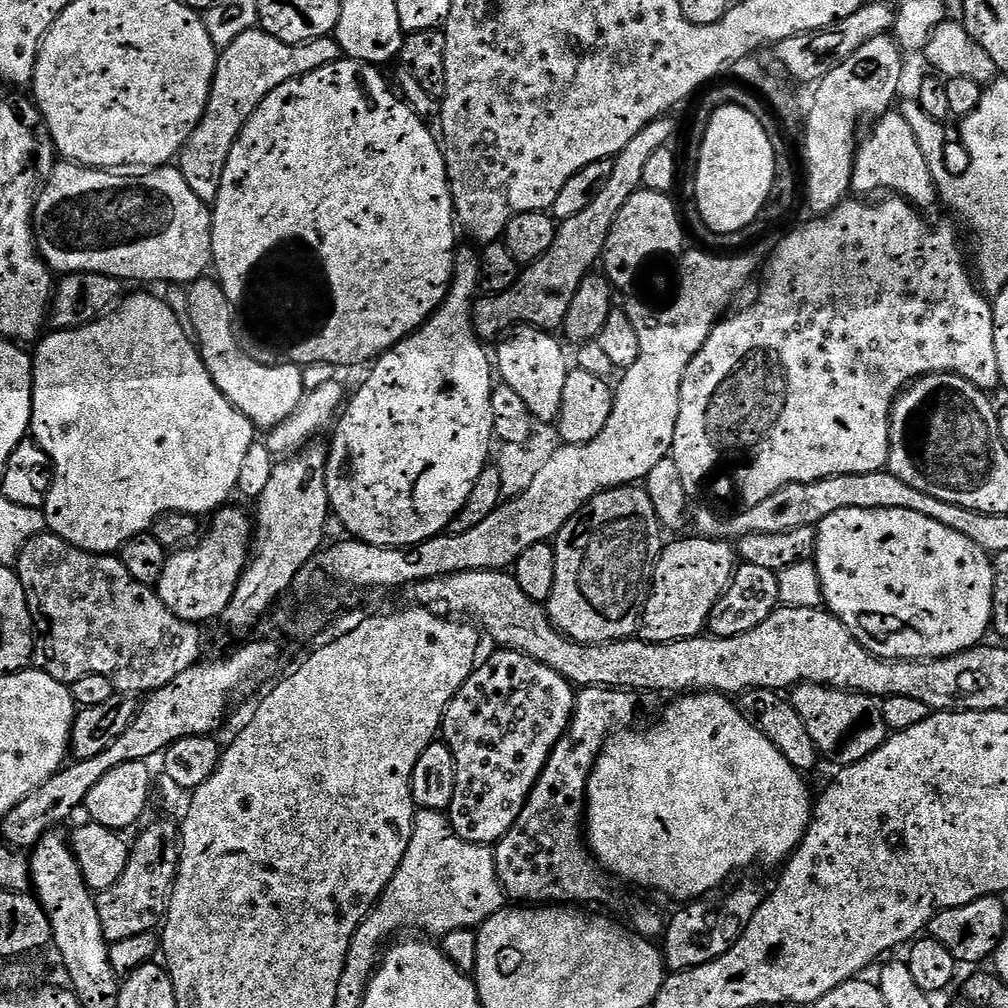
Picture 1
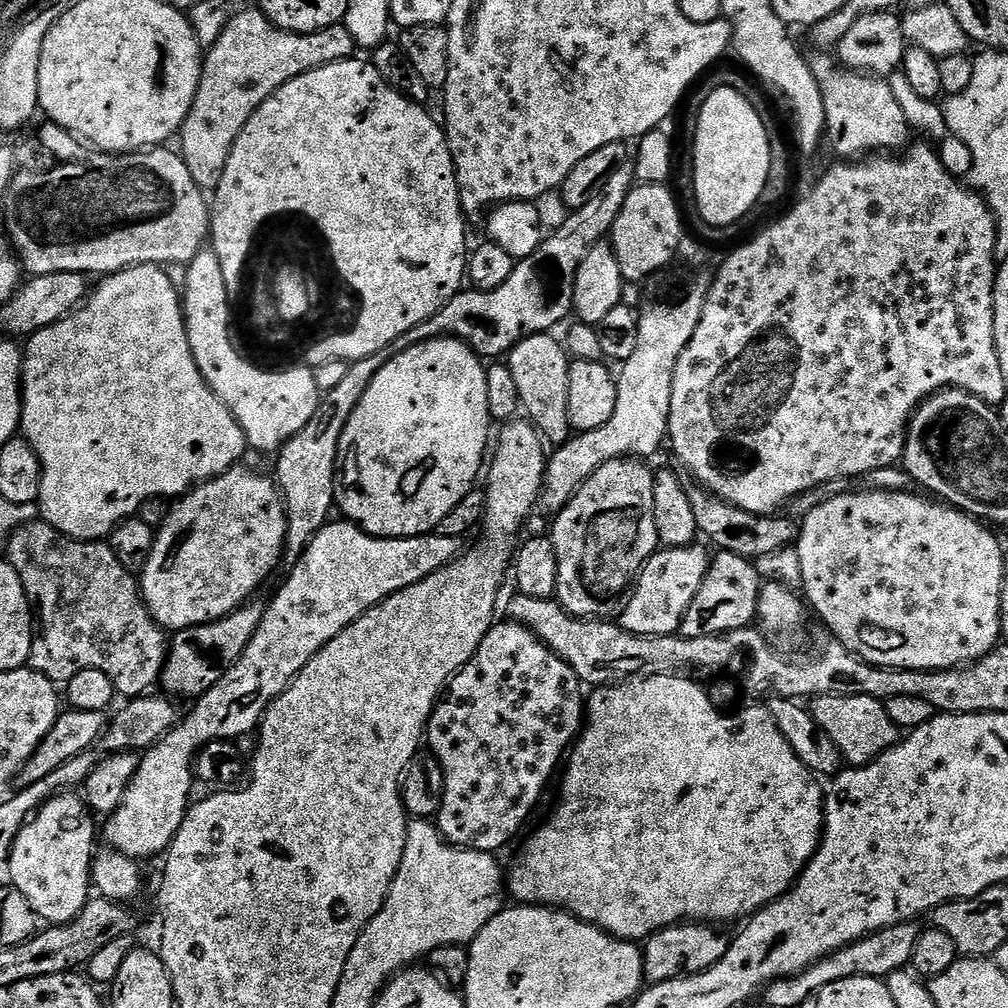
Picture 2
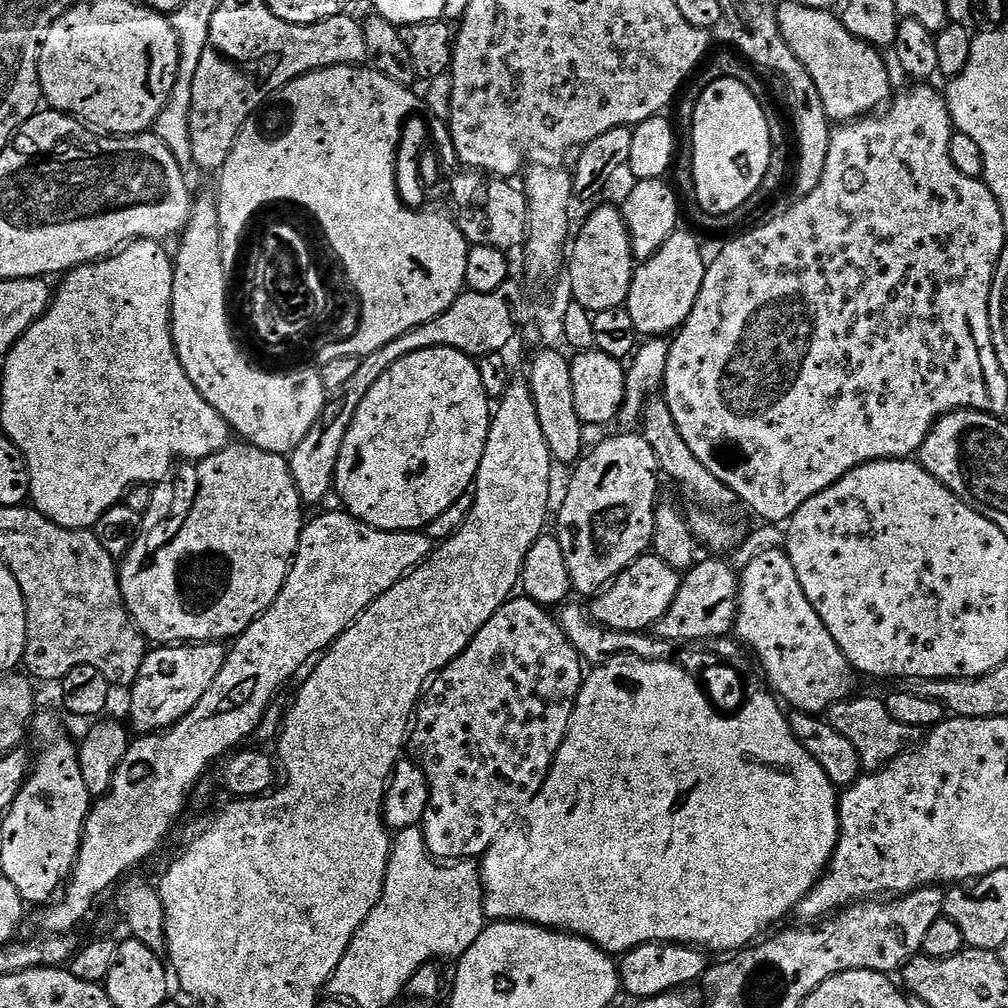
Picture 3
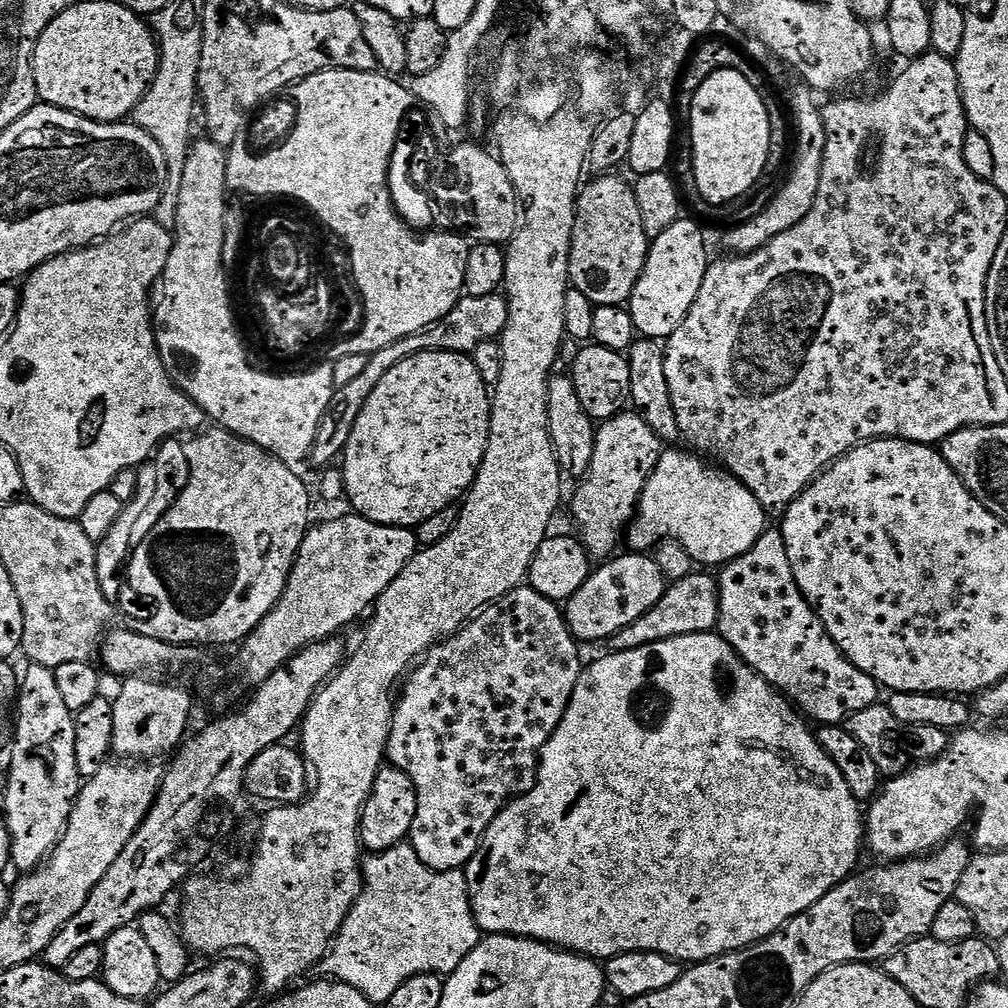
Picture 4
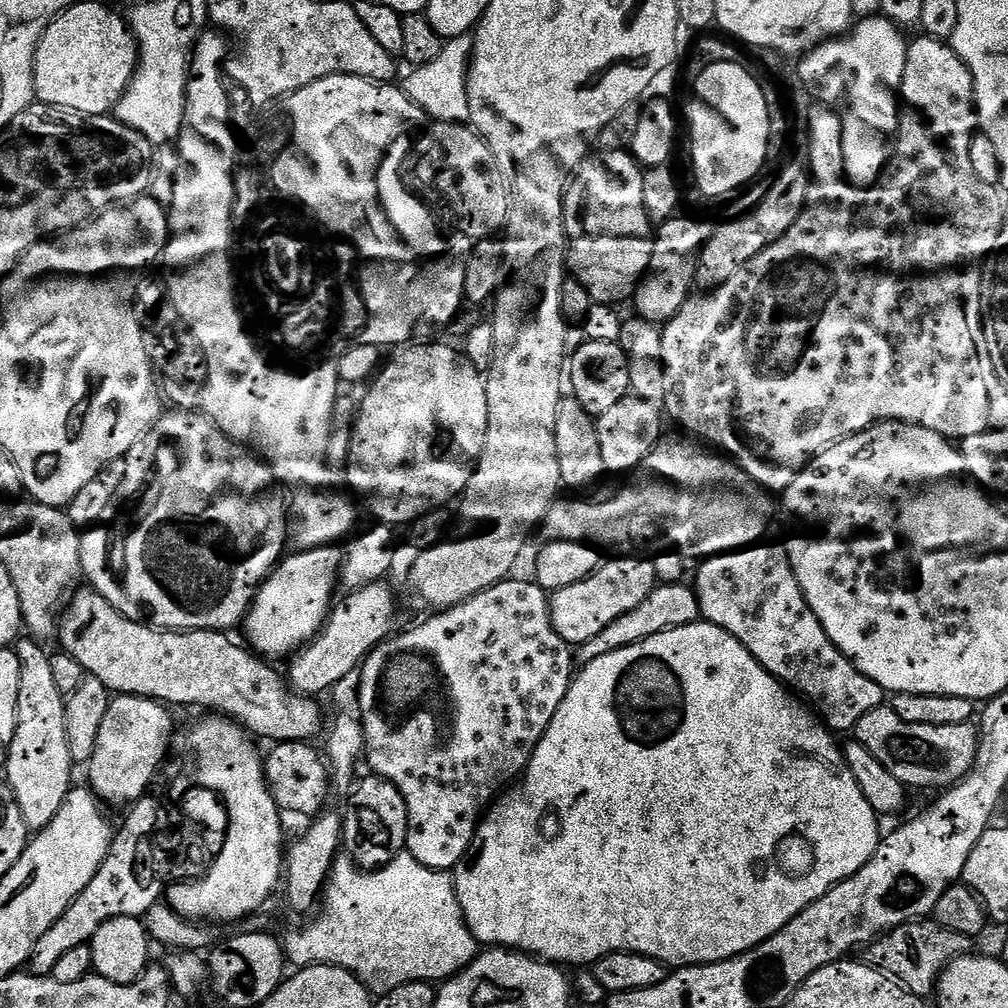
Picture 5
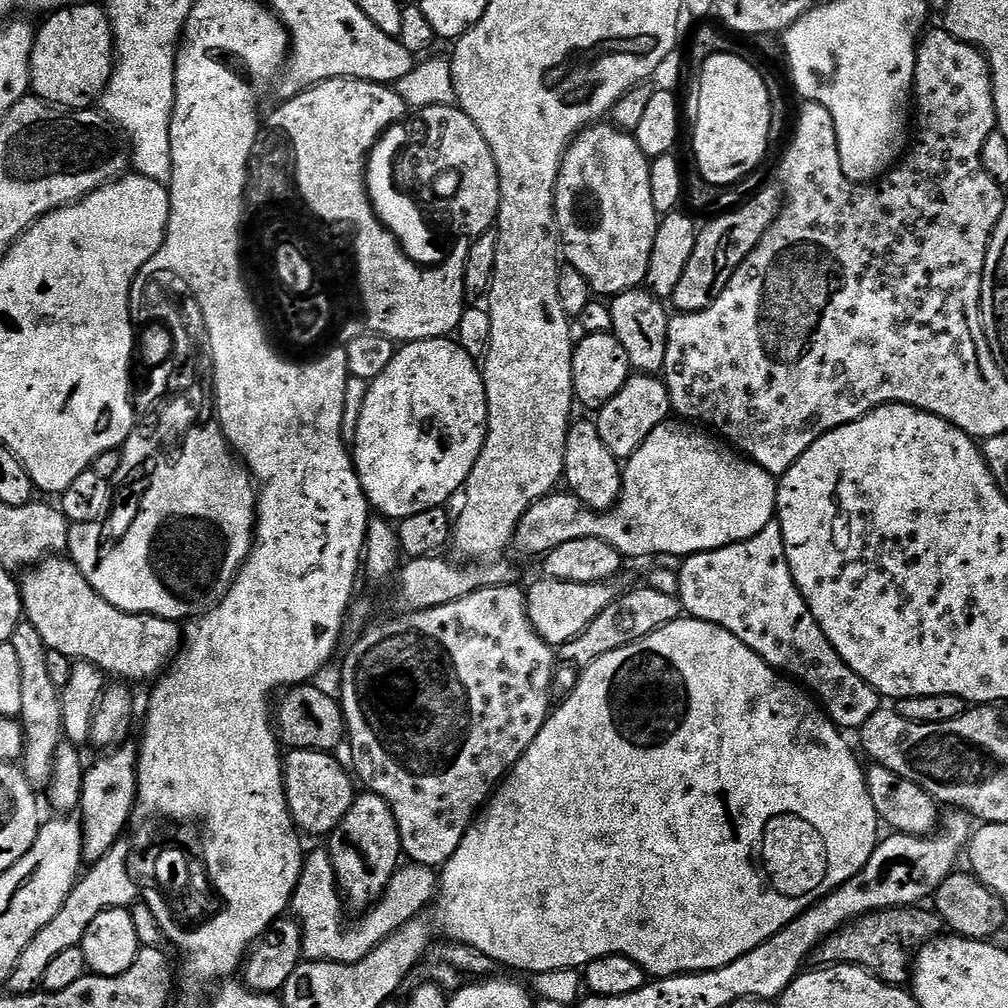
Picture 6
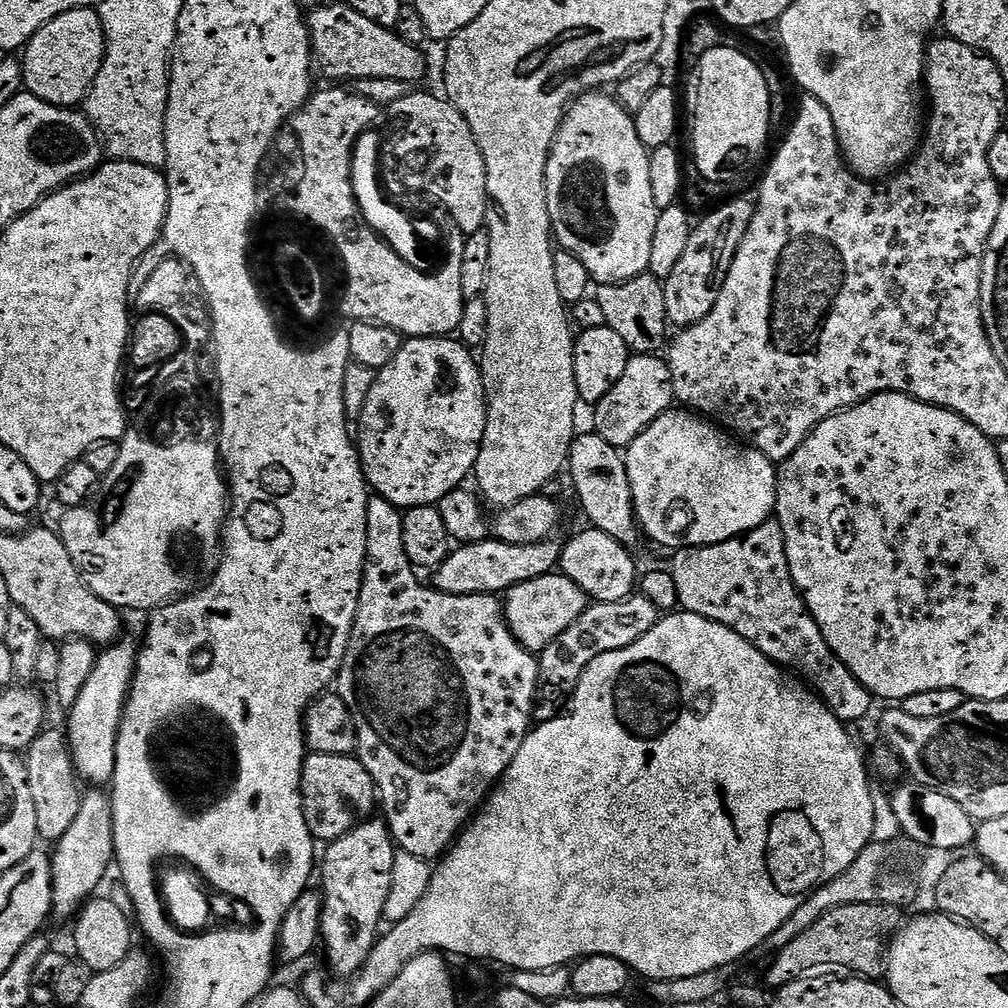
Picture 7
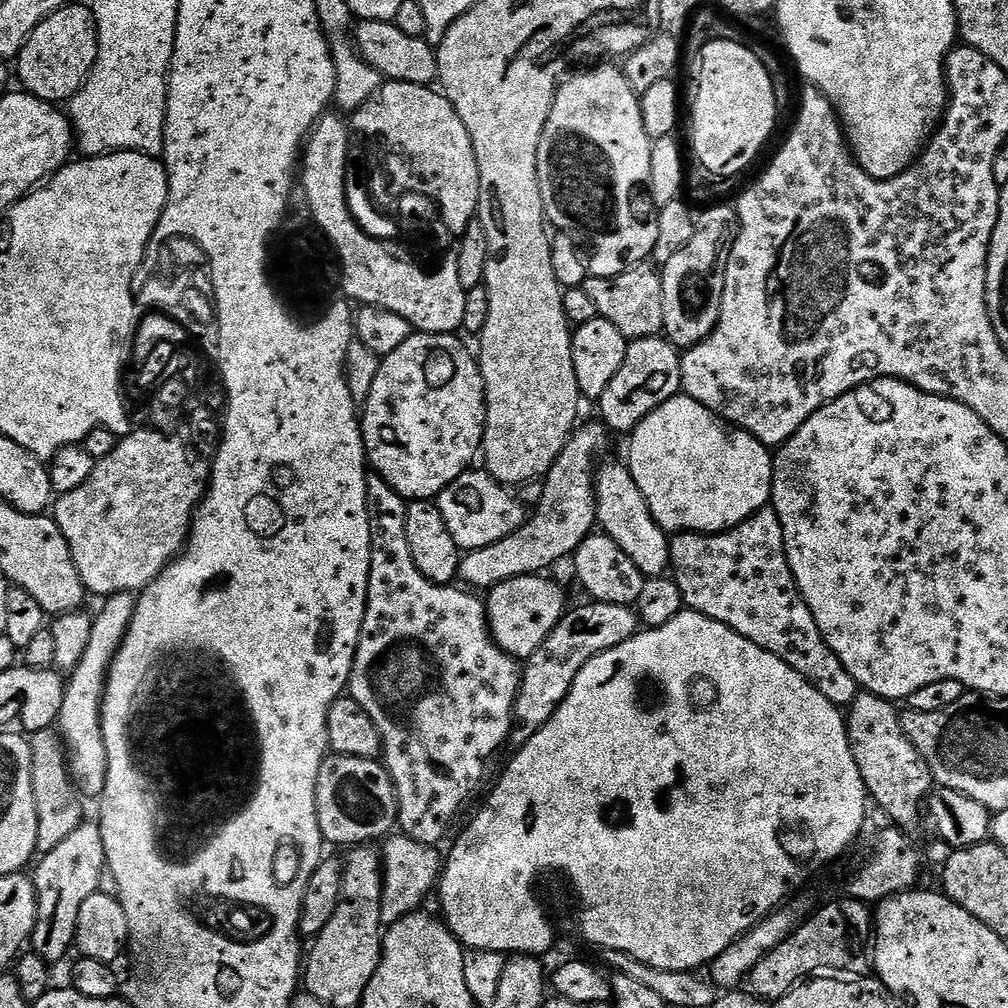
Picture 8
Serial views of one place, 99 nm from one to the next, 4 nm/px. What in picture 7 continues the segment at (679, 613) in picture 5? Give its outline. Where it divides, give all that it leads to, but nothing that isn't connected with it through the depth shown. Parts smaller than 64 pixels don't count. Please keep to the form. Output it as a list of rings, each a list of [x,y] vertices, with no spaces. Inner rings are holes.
[[[639,594],[627,596],[622,602],[589,603],[587,610],[539,653],[541,685],[549,684],[556,692],[571,693],[594,658],[602,658],[602,654],[607,652],[634,646],[638,638],[650,634],[661,616],[654,602]]]

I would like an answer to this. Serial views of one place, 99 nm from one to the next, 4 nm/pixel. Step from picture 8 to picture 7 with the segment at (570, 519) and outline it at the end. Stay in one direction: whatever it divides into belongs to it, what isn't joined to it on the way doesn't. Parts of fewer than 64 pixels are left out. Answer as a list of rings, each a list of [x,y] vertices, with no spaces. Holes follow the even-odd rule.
[[[495,538],[460,544],[449,554],[446,562],[434,569],[434,587],[439,592],[459,596],[504,594],[522,582],[530,582],[530,578],[542,578],[555,573],[560,563],[561,547],[561,541],[556,541],[556,538],[533,544],[507,544]]]

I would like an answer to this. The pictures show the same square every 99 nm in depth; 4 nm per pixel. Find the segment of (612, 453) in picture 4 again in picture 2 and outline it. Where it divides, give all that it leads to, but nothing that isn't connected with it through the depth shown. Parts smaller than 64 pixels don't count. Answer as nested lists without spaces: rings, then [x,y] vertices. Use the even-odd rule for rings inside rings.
[[[621,458],[606,462],[577,490],[565,508],[555,513],[550,531],[558,558],[558,586],[555,599],[570,614],[589,620],[608,620],[621,611],[626,593],[644,569],[644,563],[658,551],[660,539],[654,526],[654,472],[643,459]]]

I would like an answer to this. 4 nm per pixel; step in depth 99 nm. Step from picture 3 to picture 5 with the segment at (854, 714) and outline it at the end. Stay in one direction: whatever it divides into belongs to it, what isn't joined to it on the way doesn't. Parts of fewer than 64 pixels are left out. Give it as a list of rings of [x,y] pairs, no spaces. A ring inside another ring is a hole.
[[[890,706],[870,710],[870,714],[862,717],[854,729],[855,743],[866,746],[870,754],[898,782],[909,789],[940,788],[947,790],[959,784],[971,772],[976,761],[976,745],[978,732],[971,723],[958,726],[918,726],[910,722],[902,722],[898,714]]]

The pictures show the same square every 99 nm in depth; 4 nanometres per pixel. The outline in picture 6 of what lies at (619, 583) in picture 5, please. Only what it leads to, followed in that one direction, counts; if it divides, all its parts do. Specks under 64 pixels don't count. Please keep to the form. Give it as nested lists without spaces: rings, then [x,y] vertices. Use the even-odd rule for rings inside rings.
[[[540,578],[531,589],[527,589],[528,617],[534,630],[547,644],[559,646],[578,638],[606,606],[610,606],[618,595],[617,585],[612,582],[602,584],[579,584],[578,582],[562,582],[551,578]]]

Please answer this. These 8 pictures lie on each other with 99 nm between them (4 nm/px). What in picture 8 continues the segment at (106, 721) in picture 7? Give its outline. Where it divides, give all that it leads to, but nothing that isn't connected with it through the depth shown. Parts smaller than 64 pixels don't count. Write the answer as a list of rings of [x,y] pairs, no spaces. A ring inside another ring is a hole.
[[[119,592],[105,599],[100,614],[98,612],[93,619],[89,645],[82,654],[82,661],[69,675],[65,685],[62,710],[59,711],[56,728],[64,739],[71,780],[77,792],[86,800],[98,800],[105,792],[106,746],[105,739],[102,738],[101,706],[107,687],[108,670],[128,632],[136,602],[137,597],[133,592]]]

